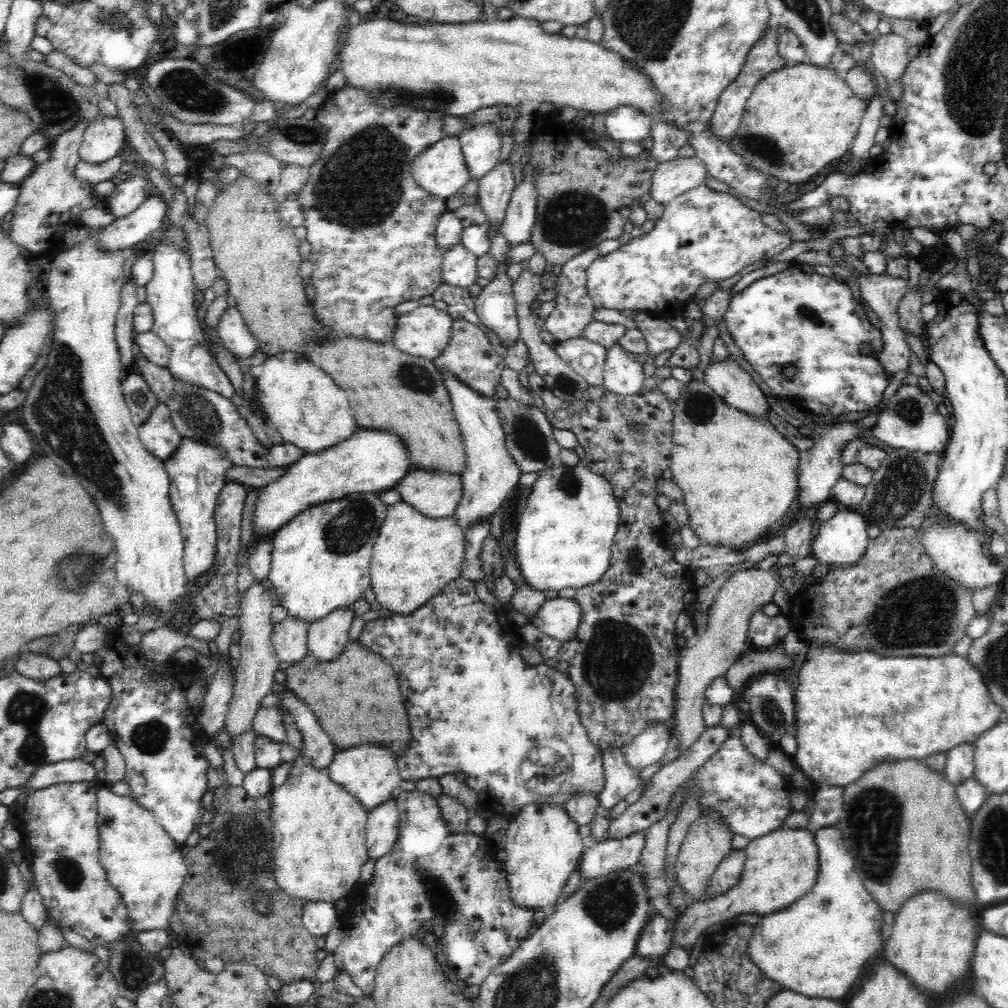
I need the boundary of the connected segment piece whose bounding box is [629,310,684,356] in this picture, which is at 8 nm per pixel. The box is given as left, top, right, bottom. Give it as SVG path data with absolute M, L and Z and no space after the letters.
M646 310L636 311L629 320L644 334L648 354L656 356L665 350L674 350L683 340L684 334L672 327L666 319L651 318Z

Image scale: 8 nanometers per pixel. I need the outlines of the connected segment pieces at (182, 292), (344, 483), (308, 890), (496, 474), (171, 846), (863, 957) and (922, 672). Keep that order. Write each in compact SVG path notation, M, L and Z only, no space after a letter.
M158 244L150 254L154 270L152 278L147 282L146 302L152 307L154 317L151 332L162 339L170 351L166 368L180 381L212 389L228 398L234 396L235 387L212 355L208 341L204 338L205 332L196 317L194 300L197 288L191 271L190 257L181 248L169 244Z
M360 430L350 439L319 453L308 453L286 468L275 481L269 481L262 490L252 512L254 536L264 538L290 523L300 512L318 507L319 503L332 503L345 496L358 493L380 493L396 488L410 468L405 446L391 432Z
M303 756L292 761L284 784L270 794L273 830L273 870L277 886L287 896L295 896L310 903L335 903L353 894L353 887L360 883L360 868L369 859L365 844L368 811L344 787L330 780L327 767L316 770Z
M442 373L442 380L451 396L452 411L460 427L467 456L467 468L460 476L463 484L463 497L453 514L460 529L470 531L477 523L489 520L502 506L504 498L519 483L520 467L509 454L505 445L505 434L496 408L497 399L486 399L458 382L453 375Z
M109 785L96 791L97 820L99 828L99 861L107 872L108 880L123 897L131 917L133 933L170 929L169 918L173 913L173 900L187 875L187 866L181 853L181 846L156 822L156 817L146 808L138 805L131 796L119 796Z
M836 825L820 828L815 832L815 841L819 848L819 871L816 884L806 896L803 896L802 899L792 903L790 906L787 906L778 912L762 915L760 920L752 925L752 936L750 942L748 942L748 948L750 948L752 960L755 961L773 981L776 981L778 984L783 984L784 988L790 988L790 990L794 990L794 992L804 992L806 996L832 998L832 1000L834 1000L834 998L840 998L841 1000L844 996L854 993L854 990L858 988L858 984L864 980L864 974L868 972L868 966L876 960L878 952L882 950L882 926L884 926L884 919L882 918L883 911L878 906L878 903L872 898L872 895L868 893L866 887L862 884L862 880L860 880L858 873L855 871L854 860L850 851L846 848L846 844L844 844L841 830Z
M812 647L806 652L805 662L799 668L798 682L800 688L794 692L796 696L796 720L798 724L798 752L791 756L795 766L812 780L822 782L822 785L828 786L848 786L854 780L858 780L864 772L872 770L878 764L884 762L898 762L898 760L925 759L927 756L935 755L940 752L950 751L958 744L975 744L978 736L982 735L994 724L998 723L1004 717L1003 708L992 700L991 693L988 692L987 683L983 680L983 674L975 668L967 659L954 652L939 657L927 656L880 656L879 653L872 651L842 652L830 647Z

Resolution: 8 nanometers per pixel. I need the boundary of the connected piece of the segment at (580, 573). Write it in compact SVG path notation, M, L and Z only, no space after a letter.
M564 461L540 472L527 498L524 512L518 521L516 564L533 590L560 591L580 589L598 582L611 564L611 547L619 530L619 506L611 484L579 462L569 466Z

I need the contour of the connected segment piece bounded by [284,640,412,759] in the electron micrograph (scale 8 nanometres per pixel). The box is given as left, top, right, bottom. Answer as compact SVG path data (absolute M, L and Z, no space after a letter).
M348 640L344 650L328 663L306 654L303 660L288 666L285 673L286 688L309 706L336 747L374 743L392 751L396 759L410 747L411 724L397 675L383 656L369 651L359 641Z

